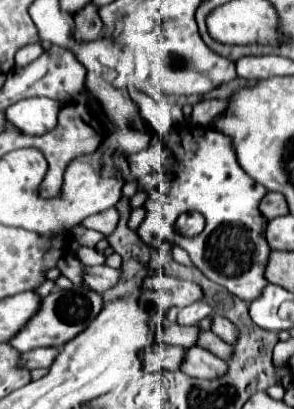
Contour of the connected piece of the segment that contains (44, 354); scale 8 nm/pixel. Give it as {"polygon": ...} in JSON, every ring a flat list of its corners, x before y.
{"polygon":[[40,347,40,349,32,349,28,353,22,353,20,363,28,369,36,369,36,367,50,367,54,363,54,359,58,357,58,349,56,347]]}

